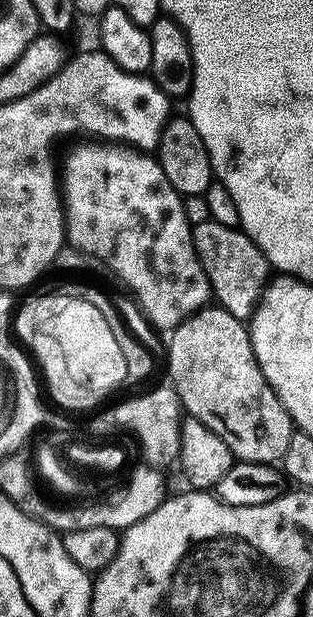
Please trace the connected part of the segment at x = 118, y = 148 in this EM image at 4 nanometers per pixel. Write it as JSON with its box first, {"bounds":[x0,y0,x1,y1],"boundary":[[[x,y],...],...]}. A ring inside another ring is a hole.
{"bounds":[64,144,212,332],"boundary":[[[90,144],[94,146],[78,146],[74,152],[67,158],[66,166],[64,162],[64,209],[66,211],[66,236],[69,245],[75,246],[77,250],[83,250],[98,259],[103,267],[107,266],[120,281],[126,286],[134,289],[134,294],[138,297],[138,302],[142,305],[142,310],[146,313],[146,318],[158,330],[169,332],[175,326],[180,325],[185,318],[190,317],[195,311],[201,310],[203,306],[211,301],[212,291],[210,281],[196,256],[194,247],[194,232],[190,221],[186,219],[184,204],[182,203],[183,195],[168,184],[168,176],[164,176],[164,168],[160,168],[157,157],[149,153],[133,148],[127,148],[122,144]]]}

